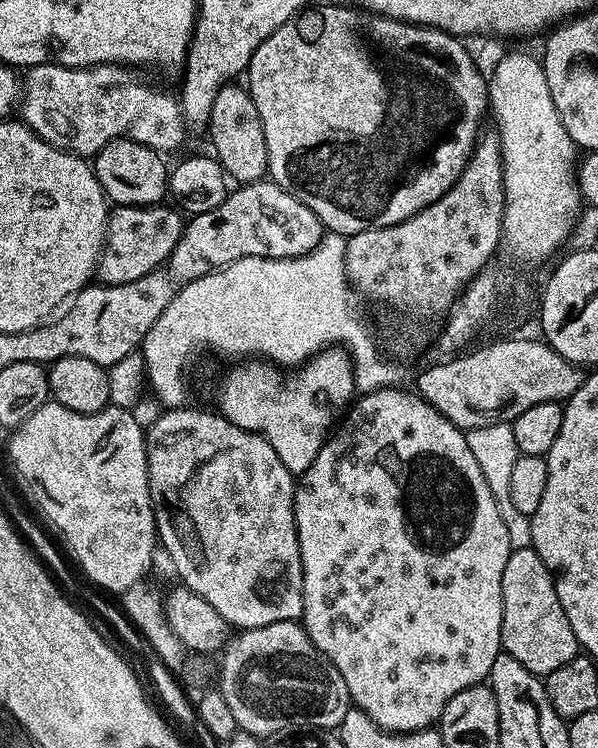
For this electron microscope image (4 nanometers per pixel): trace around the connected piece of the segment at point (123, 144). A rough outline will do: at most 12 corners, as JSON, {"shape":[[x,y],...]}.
{"shape":[[133,140],[96,153],[98,182],[113,205],[159,205],[165,157]]}

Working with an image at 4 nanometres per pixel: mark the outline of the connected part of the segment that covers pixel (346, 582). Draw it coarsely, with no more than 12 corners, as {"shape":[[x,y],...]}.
{"shape":[[415,391],[294,491],[302,627],[421,732],[502,651],[506,522]]}

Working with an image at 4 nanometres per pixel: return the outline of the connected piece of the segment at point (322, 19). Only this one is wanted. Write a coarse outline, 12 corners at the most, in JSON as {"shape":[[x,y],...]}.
{"shape":[[359,7],[250,58],[268,176],[345,238],[458,182],[463,39]]}

